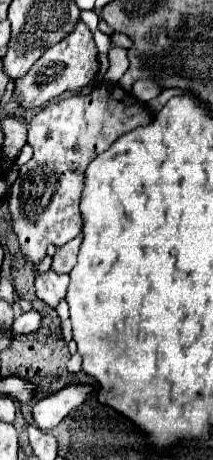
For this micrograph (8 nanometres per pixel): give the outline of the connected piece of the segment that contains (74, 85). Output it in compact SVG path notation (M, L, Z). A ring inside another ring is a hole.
M80 21L76 25L76 29L58 45L54 45L52 49L48 49L48 53L44 53L44 57L40 57L40 61L36 61L36 65L28 71L28 75L24 75L20 81L16 81L16 93L20 95L20 109L28 109L28 107L42 107L44 103L48 103L50 99L56 99L58 95L70 91L80 91L84 85L88 85L96 73L98 73L98 49L94 43L94 37L90 33L90 29L86 27L84 21Z

